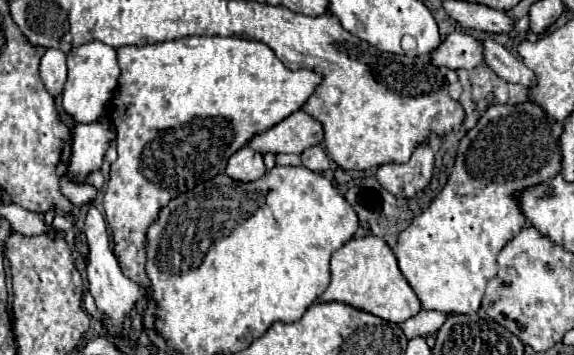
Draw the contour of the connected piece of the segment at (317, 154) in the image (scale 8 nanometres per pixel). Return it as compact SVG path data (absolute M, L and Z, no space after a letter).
M312 146L306 148L302 152L302 164L312 170L312 172L326 172L330 168L330 160L326 156L326 152L320 146Z

